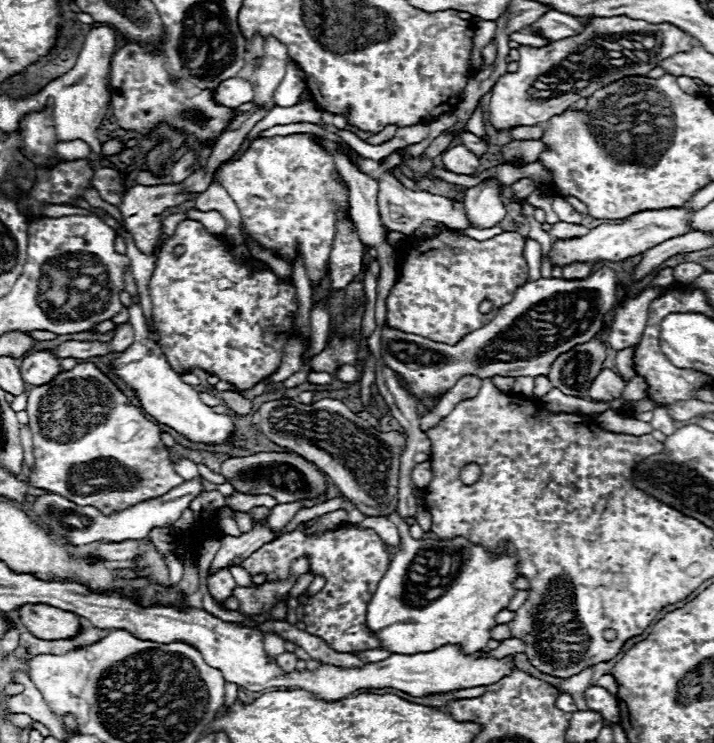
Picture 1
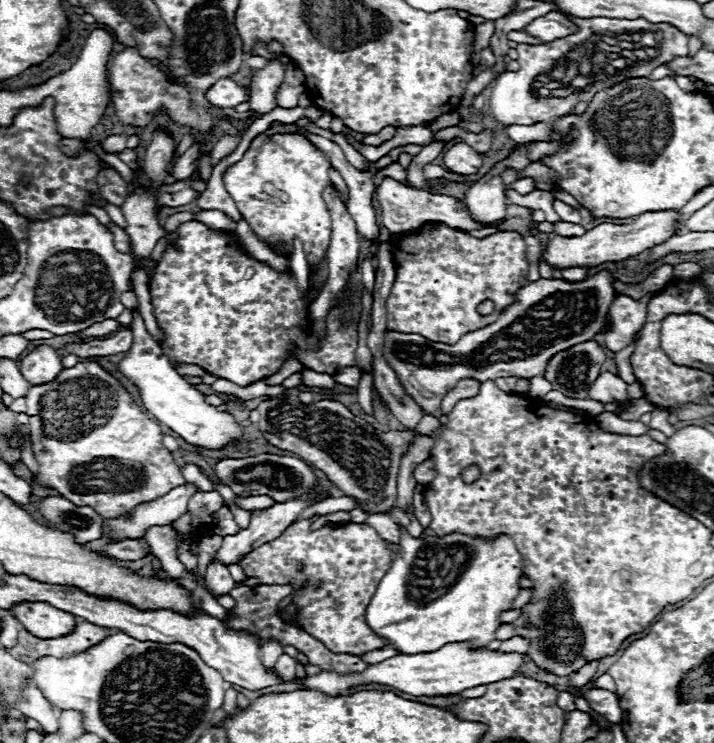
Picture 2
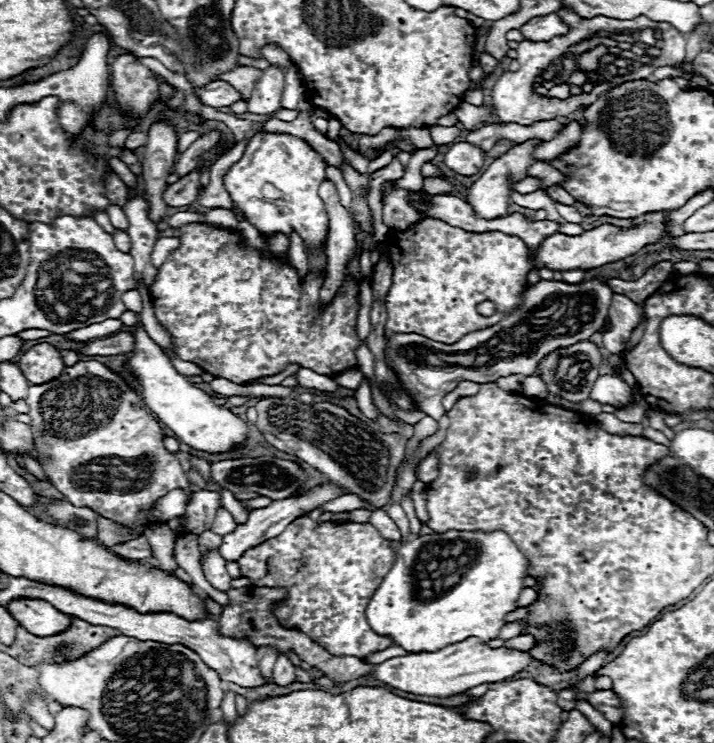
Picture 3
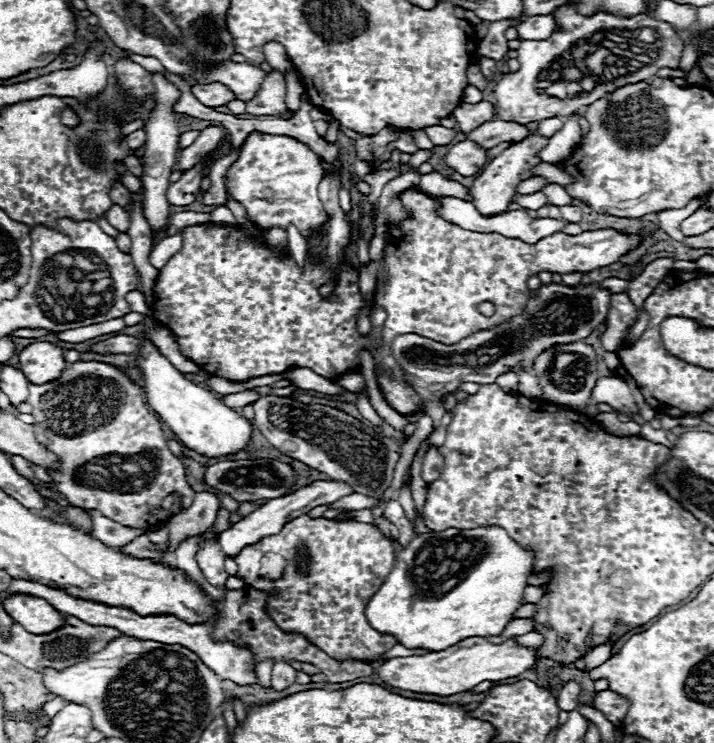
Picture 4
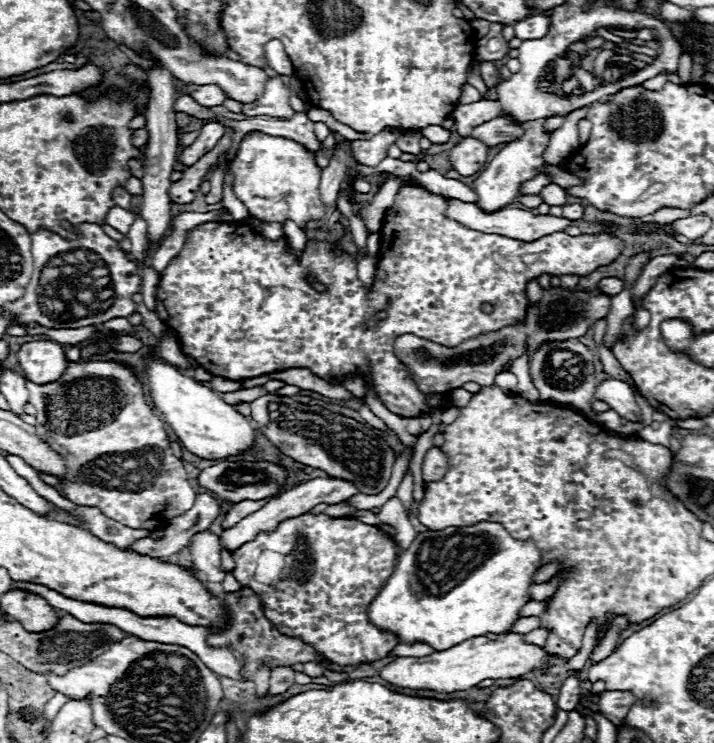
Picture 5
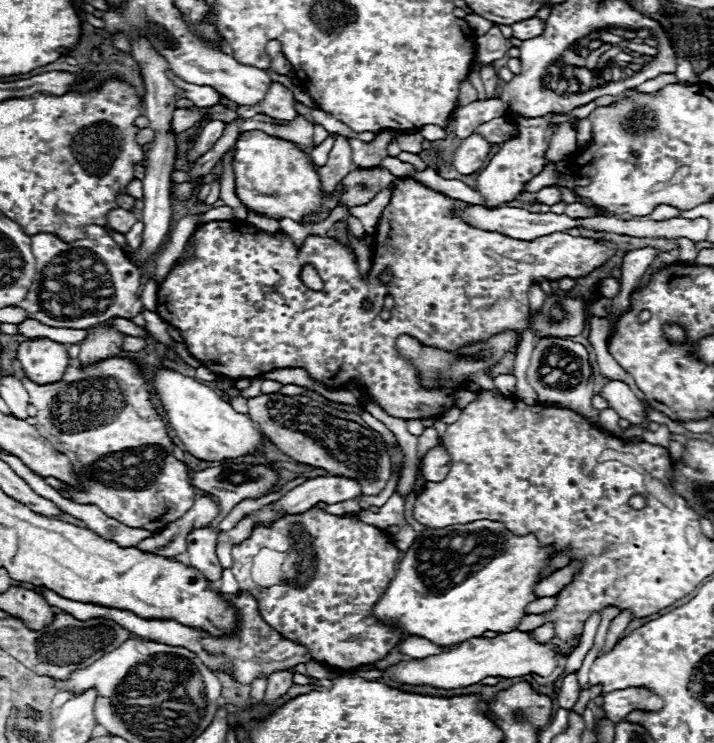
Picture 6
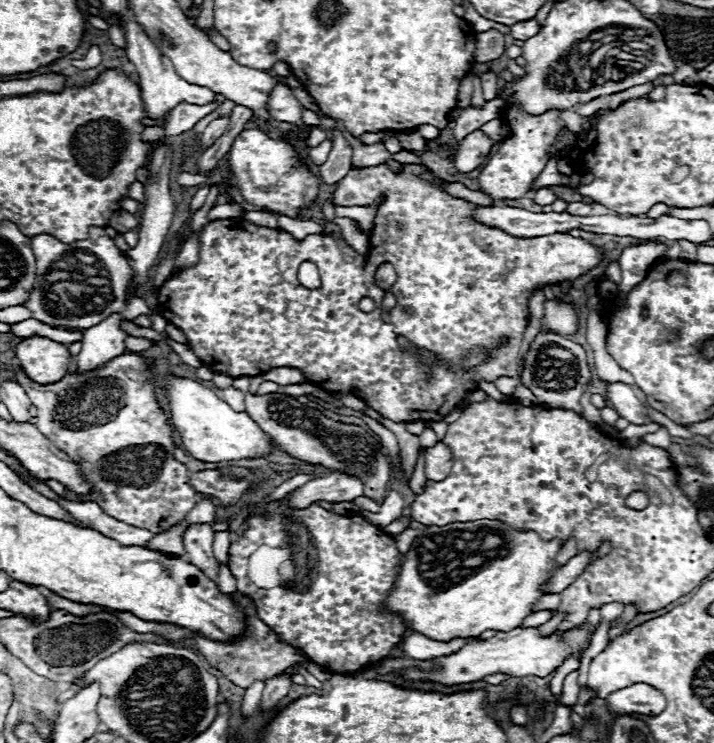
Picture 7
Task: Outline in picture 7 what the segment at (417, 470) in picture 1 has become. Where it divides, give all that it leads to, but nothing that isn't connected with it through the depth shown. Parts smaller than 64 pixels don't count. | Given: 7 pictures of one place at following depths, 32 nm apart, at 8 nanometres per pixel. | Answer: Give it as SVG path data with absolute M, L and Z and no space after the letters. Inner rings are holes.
M438 442L436 446L426 450L426 478L428 480L444 480L452 466L452 452Z

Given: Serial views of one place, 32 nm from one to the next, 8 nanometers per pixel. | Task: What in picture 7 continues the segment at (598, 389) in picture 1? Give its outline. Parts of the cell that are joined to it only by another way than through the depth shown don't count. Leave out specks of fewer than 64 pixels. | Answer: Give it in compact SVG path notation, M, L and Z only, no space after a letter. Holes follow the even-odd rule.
M612 382L606 386L606 396L612 402L612 408L620 414L620 418L626 418L630 424L648 424L652 422L648 418L648 406L644 406L642 400L636 398L632 388L622 382Z

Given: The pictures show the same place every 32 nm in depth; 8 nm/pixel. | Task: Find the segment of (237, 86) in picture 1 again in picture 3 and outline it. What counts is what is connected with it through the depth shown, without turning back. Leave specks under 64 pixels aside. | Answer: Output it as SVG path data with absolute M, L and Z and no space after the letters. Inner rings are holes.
M216 80L212 84L208 84L206 88L200 88L196 90L202 98L202 102L206 106L212 106L212 108L222 108L222 106L232 106L234 102L242 100L242 94L228 82L224 80Z

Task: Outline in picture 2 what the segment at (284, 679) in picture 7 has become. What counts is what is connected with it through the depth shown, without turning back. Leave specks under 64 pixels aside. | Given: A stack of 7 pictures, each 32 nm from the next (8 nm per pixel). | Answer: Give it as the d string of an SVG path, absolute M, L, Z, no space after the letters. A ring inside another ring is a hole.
M282 654L278 660L276 660L276 670L280 674L280 678L292 678L292 674L296 672L296 660L288 654Z

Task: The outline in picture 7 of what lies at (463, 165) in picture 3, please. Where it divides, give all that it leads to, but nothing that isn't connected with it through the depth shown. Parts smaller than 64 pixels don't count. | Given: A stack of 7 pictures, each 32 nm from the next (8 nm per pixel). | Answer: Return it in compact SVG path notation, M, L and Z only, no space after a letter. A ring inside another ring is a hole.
M480 130L468 134L468 138L464 138L460 142L460 148L456 150L454 156L454 166L458 172L472 172L478 166L482 166L486 162L486 156L490 154L494 142L484 136Z

